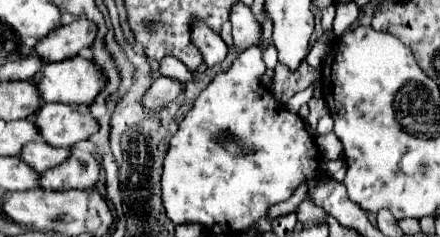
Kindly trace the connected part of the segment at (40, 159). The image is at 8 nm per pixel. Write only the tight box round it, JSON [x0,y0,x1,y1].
[18,139,70,171]

